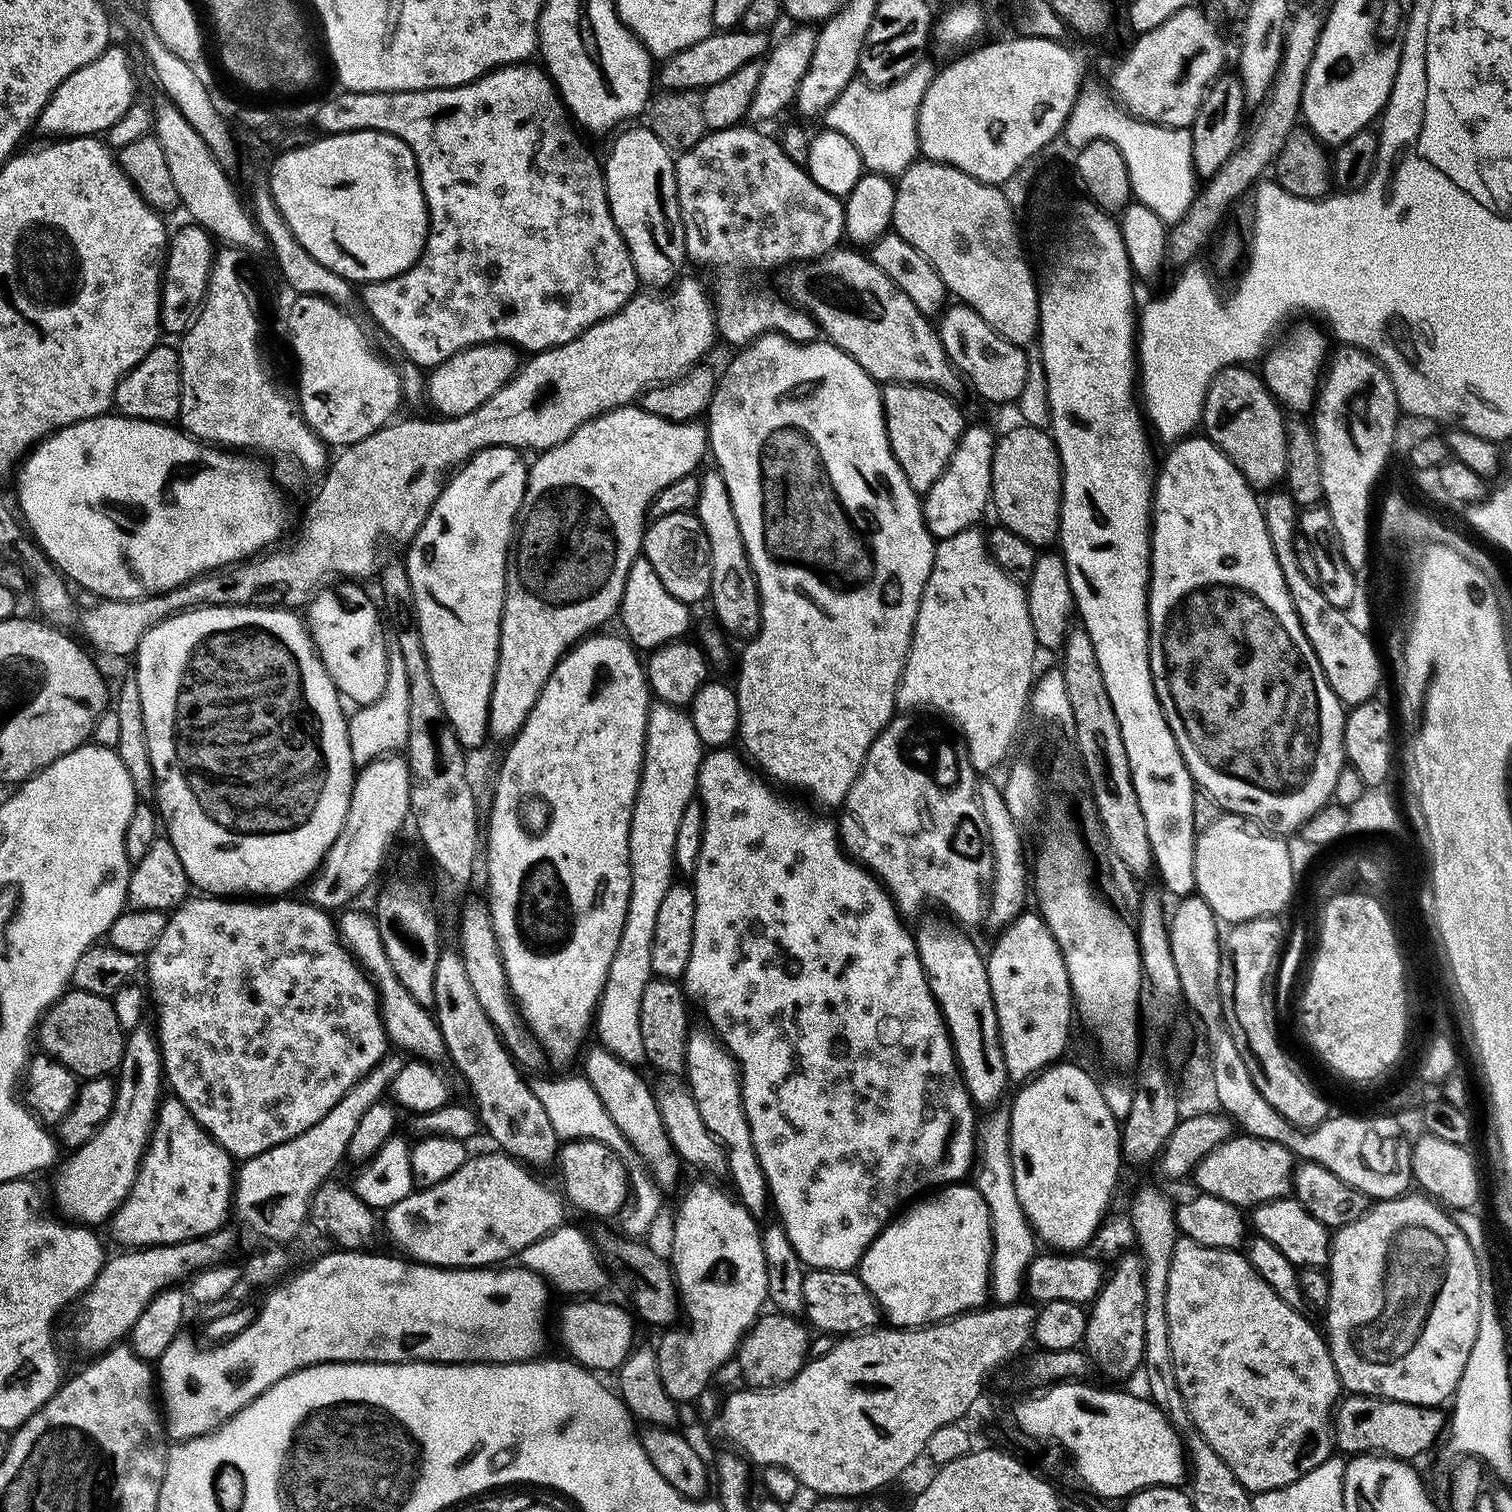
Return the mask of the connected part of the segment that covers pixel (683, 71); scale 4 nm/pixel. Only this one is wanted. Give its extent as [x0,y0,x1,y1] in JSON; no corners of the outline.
[658,30,769,90]

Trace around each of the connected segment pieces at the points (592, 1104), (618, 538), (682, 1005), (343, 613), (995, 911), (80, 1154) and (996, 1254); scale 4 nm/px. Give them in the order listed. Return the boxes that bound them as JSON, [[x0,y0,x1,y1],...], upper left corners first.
[[531,1075,634,1162],[488,406,708,742],[638,978,690,1076],[306,582,388,706],[979,781,1026,932],[51,1022,164,1226],[974,1107,1038,1304]]

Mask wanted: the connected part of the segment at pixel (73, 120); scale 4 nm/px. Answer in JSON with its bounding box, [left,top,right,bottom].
[38,46,137,138]

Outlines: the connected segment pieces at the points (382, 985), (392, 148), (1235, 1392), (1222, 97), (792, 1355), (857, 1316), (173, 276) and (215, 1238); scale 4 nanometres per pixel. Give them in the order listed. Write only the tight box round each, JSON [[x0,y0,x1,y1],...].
[[337,909,447,1062],[267,130,428,286],[1166,1239,1342,1494],[1190,74,1246,178],[734,1310,810,1388],[802,1268,881,1338],[160,222,214,334],[71,1226,238,1354]]

